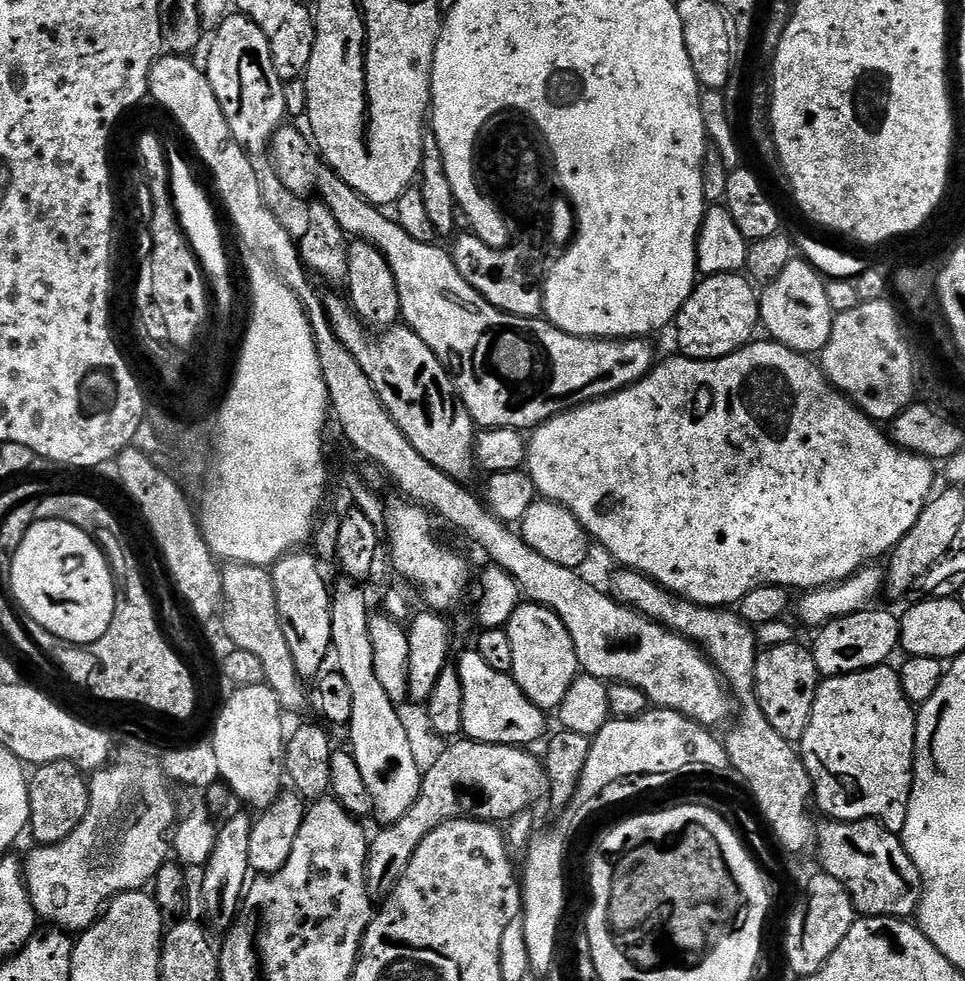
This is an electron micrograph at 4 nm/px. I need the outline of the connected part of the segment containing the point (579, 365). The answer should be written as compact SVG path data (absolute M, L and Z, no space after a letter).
M282 126L272 136L270 145L270 159L273 167L276 168L278 178L282 180L282 184L286 189L293 192L297 198L303 196L312 196L316 192L315 199L319 203L324 204L330 210L330 214L334 214L334 220L338 222L338 226L352 238L359 238L365 244L373 244L375 248L386 258L386 262L390 266L390 270L396 279L398 286L398 298L400 299L400 315L403 323L407 327L414 330L414 334L418 334L418 338L422 338L422 342L426 342L426 346L430 346L430 350L434 350L436 357L444 363L444 367L452 374L452 379L456 385L456 394L460 397L460 401L464 403L464 409L471 414L473 424L481 429L485 428L514 428L517 430L531 430L537 428L539 424L545 424L550 418L554 418L563 412L569 412L571 408L577 408L579 404L588 404L592 400L600 400L604 396L609 396L615 392L621 392L623 388L628 388L631 384L636 384L646 375L646 373L654 367L654 359L652 360L652 348L648 345L649 341L644 338L629 338L627 340L597 340L591 336L575 336L574 334L566 334L562 330L558 330L553 324L548 323L547 319L537 318L531 320L525 316L511 316L505 312L499 312L494 306L490 306L490 302L486 302L486 298L482 298L482 294L478 294L478 290L474 290L474 286L470 286L470 282L466 282L466 278L462 278L462 274L458 274L458 266L454 266L451 255L447 251L444 252L439 248L439 243L415 241L406 234L406 230L397 223L391 215L383 216L381 209L377 205L371 204L369 200L364 200L350 187L346 182L342 182L342 178L338 178L338 174L324 163L319 152L316 151L313 141L307 135L304 136L296 128L288 128Z

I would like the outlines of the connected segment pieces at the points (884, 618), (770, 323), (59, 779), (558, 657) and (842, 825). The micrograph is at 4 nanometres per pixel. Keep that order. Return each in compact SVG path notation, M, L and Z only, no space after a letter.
M865 610L831 620L815 633L816 641L810 644L814 666L821 677L845 676L867 668L887 665L892 651L900 648L900 621L897 613Z
M794 258L774 282L759 293L760 324L776 343L795 352L819 354L830 342L834 313L826 298L826 280L807 260Z
M59 760L49 764L39 765L31 773L28 782L28 797L30 798L30 836L36 839L37 845L57 844L62 842L86 818L86 810L90 806L88 786L89 777L81 772L74 762Z
M528 600L515 608L504 629L513 647L510 674L516 685L545 712L559 709L566 690L580 672L573 639L562 620L548 607Z
M829 819L815 829L814 852L820 855L819 867L838 878L852 899L860 916L894 916L908 918L919 909L924 887L918 870L906 854L903 839L888 831L879 820L841 822Z

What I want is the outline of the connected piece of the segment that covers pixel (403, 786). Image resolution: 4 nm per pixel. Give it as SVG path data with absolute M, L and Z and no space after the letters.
M340 578L334 584L334 595L332 598L332 609L330 610L330 630L332 631L332 652L334 653L335 671L346 678L350 690L354 694L354 714L346 726L346 732L352 739L350 751L354 762L358 762L358 770L362 770L362 782L366 782L366 790L372 799L372 816L380 819L381 825L393 824L414 806L414 802L420 793L420 778L422 775L422 764L416 761L416 752L412 749L412 740L408 737L408 728L400 717L401 709L386 694L382 682L378 682L378 674L374 674L374 645L370 642L370 622L368 617L368 600L359 583L347 578Z

